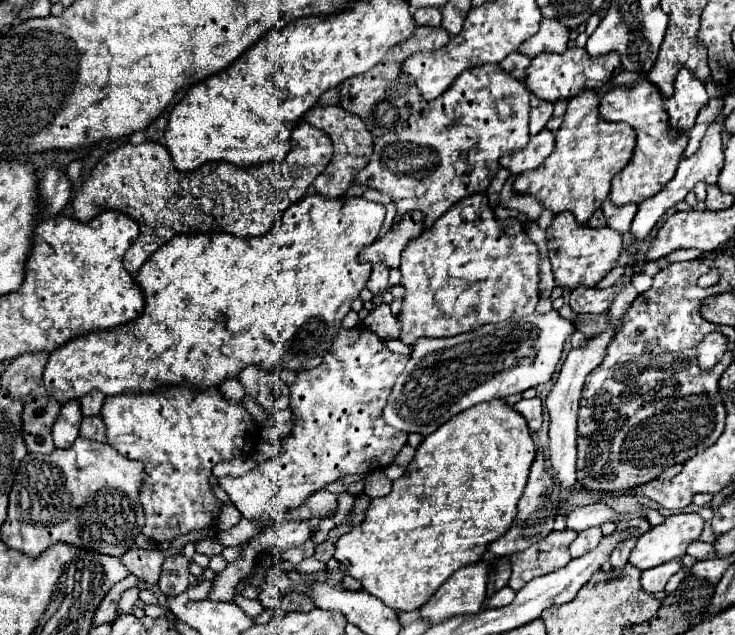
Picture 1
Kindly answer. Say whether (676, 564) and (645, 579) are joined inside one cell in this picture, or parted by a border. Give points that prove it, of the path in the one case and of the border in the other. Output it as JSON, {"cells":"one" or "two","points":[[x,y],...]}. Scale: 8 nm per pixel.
{"cells":"one","points":[[660,572]]}

